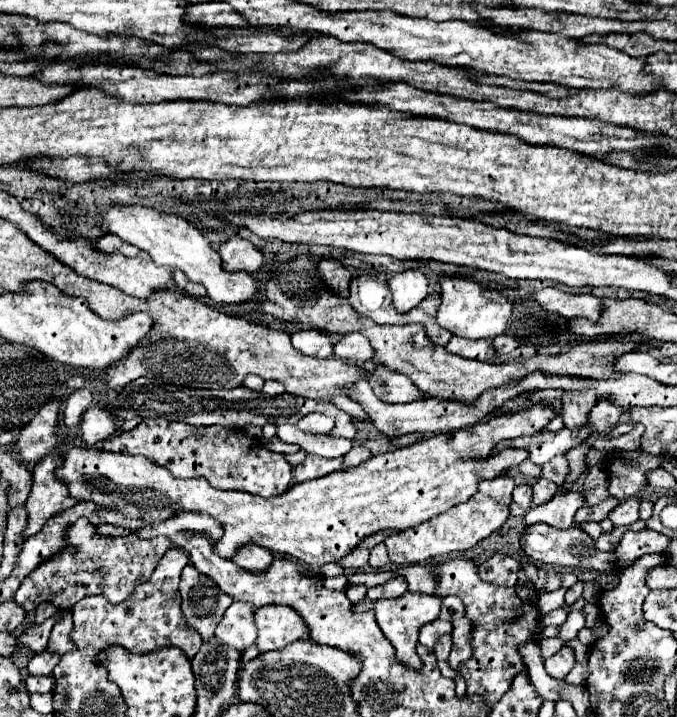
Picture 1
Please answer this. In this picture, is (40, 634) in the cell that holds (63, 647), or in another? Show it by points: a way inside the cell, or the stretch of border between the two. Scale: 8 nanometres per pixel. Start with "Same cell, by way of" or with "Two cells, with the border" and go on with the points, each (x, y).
Two cells, with the border (47, 650), (50, 635), (52, 634), (52, 629), (54, 628), (54, 625), (56, 625), (57, 621), (61, 621), (61, 616), (64, 616), (68, 611)

